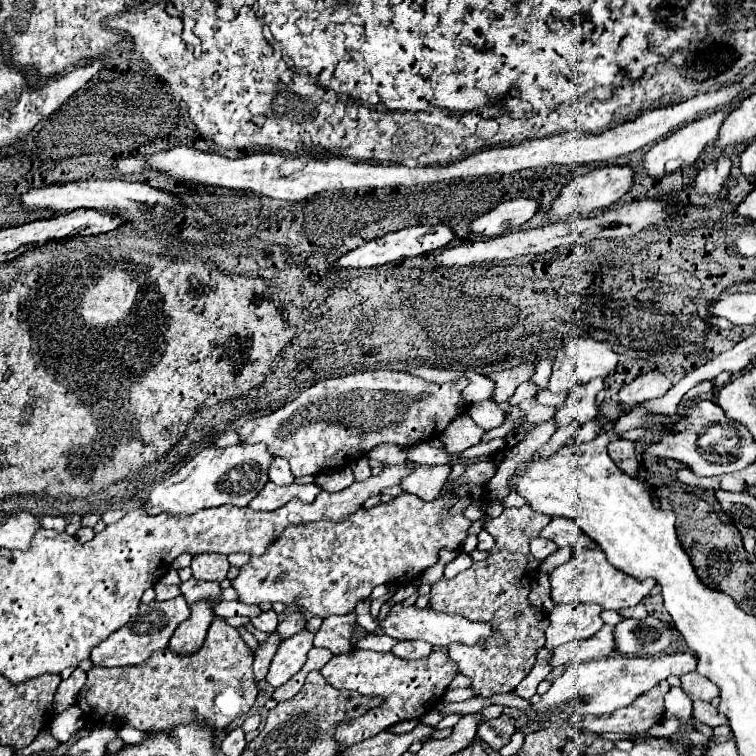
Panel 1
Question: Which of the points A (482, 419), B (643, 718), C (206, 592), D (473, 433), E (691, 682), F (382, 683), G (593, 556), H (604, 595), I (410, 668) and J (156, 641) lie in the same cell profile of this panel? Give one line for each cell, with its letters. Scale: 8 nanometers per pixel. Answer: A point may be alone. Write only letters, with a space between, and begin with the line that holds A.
A
B
C
D
E
F I
G H
J

